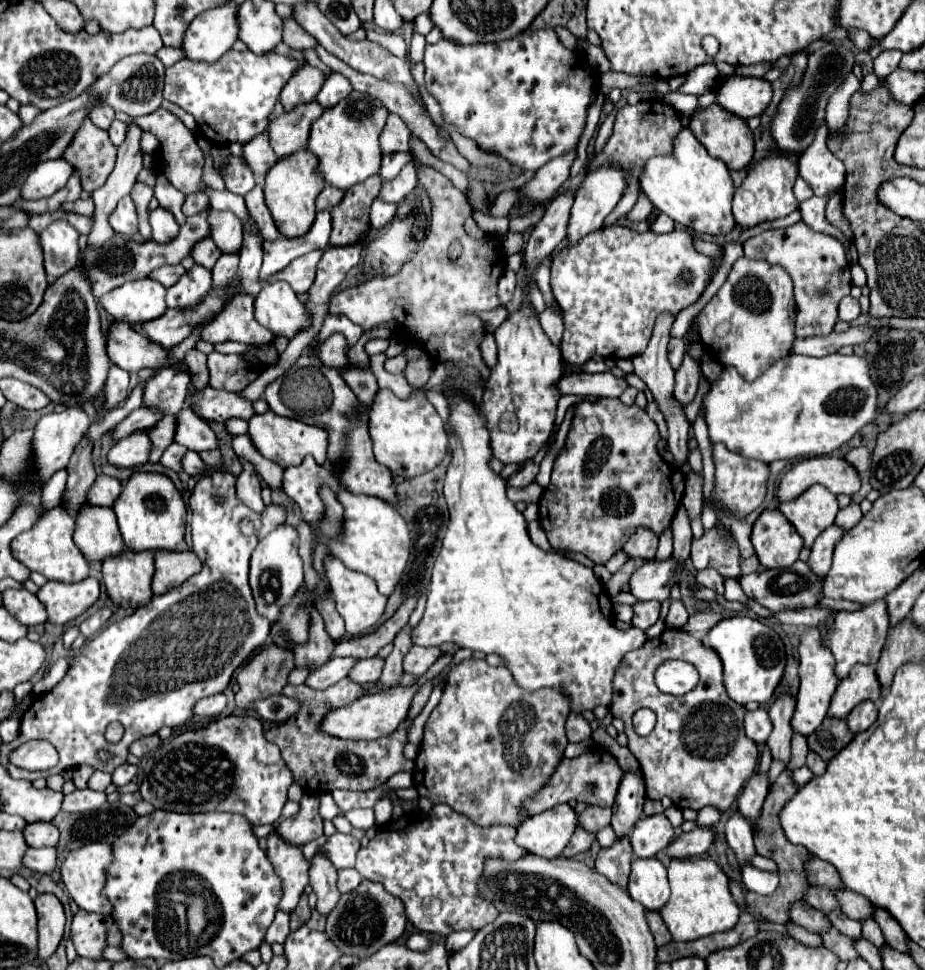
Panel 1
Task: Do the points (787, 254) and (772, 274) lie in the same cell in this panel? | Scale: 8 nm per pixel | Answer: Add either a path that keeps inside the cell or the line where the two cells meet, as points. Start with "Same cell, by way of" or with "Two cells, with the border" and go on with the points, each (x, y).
Two cells, with the border (743, 256), (748, 259), (764, 260), (766, 263), (779, 265), (792, 278), (793, 292), (797, 305), (795, 322), (797, 338)

